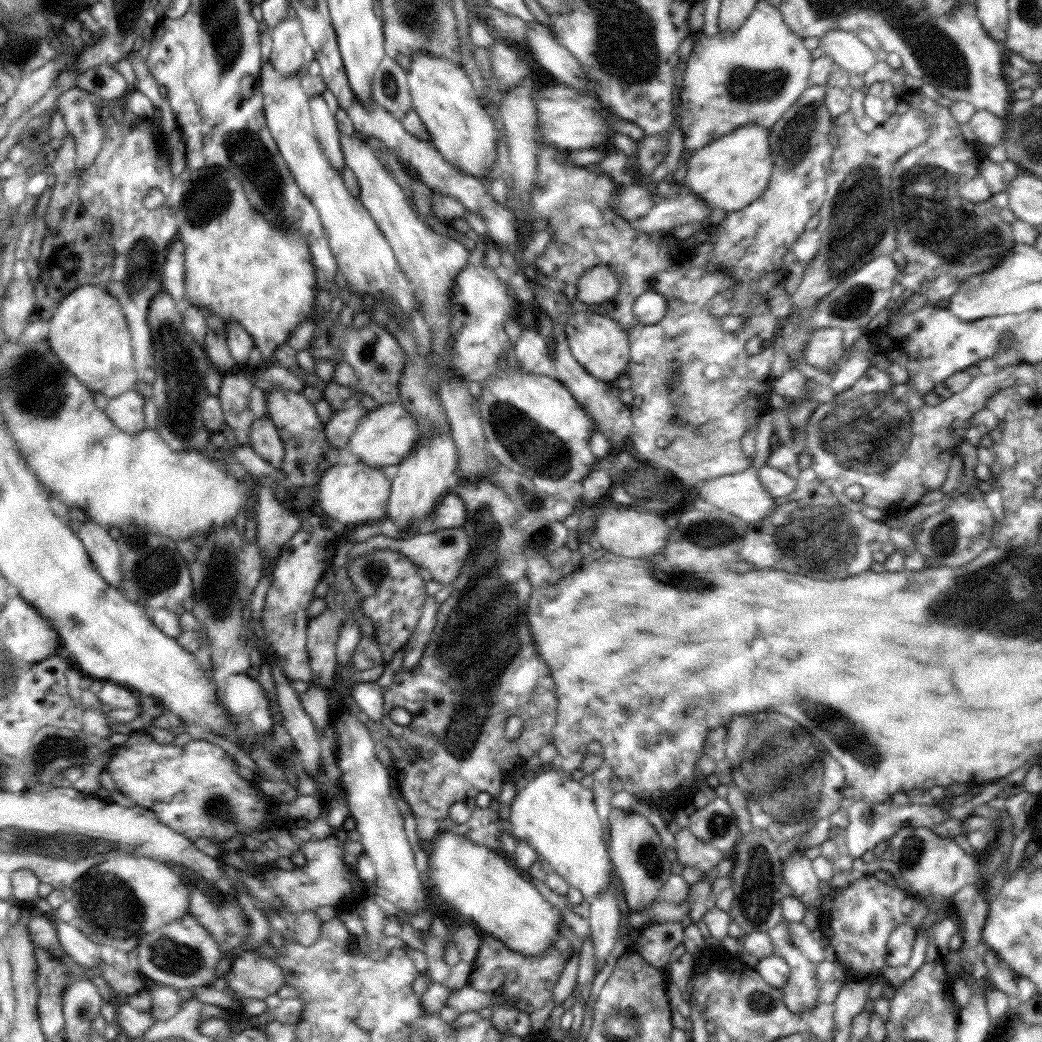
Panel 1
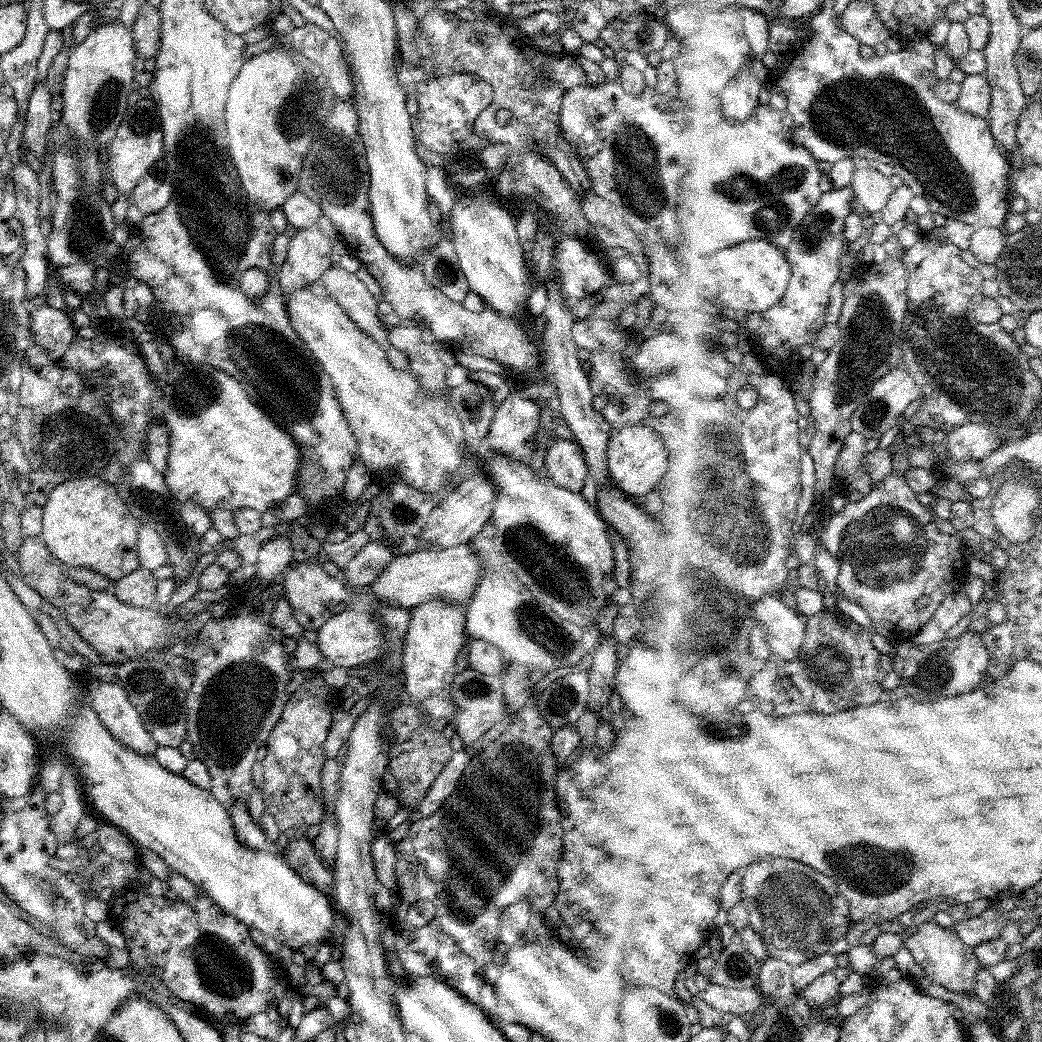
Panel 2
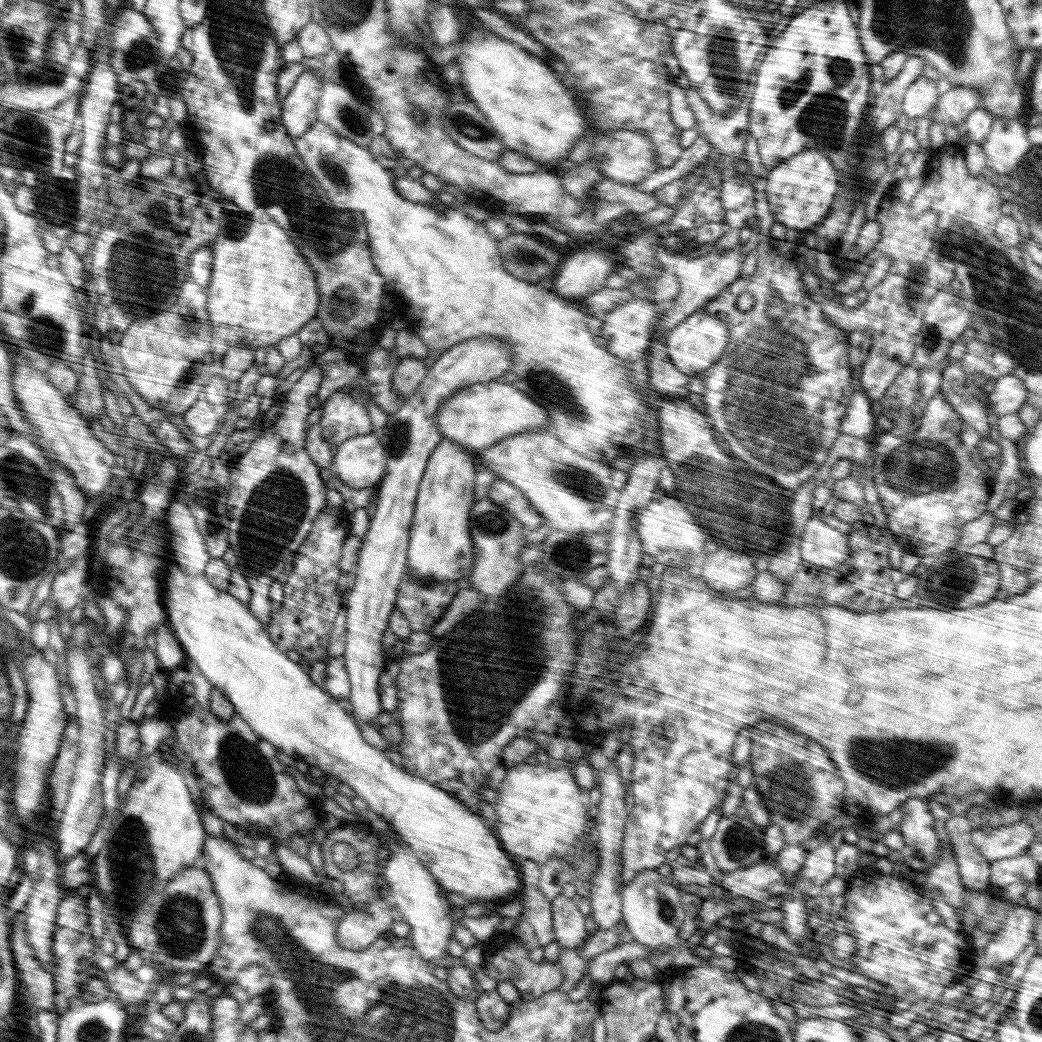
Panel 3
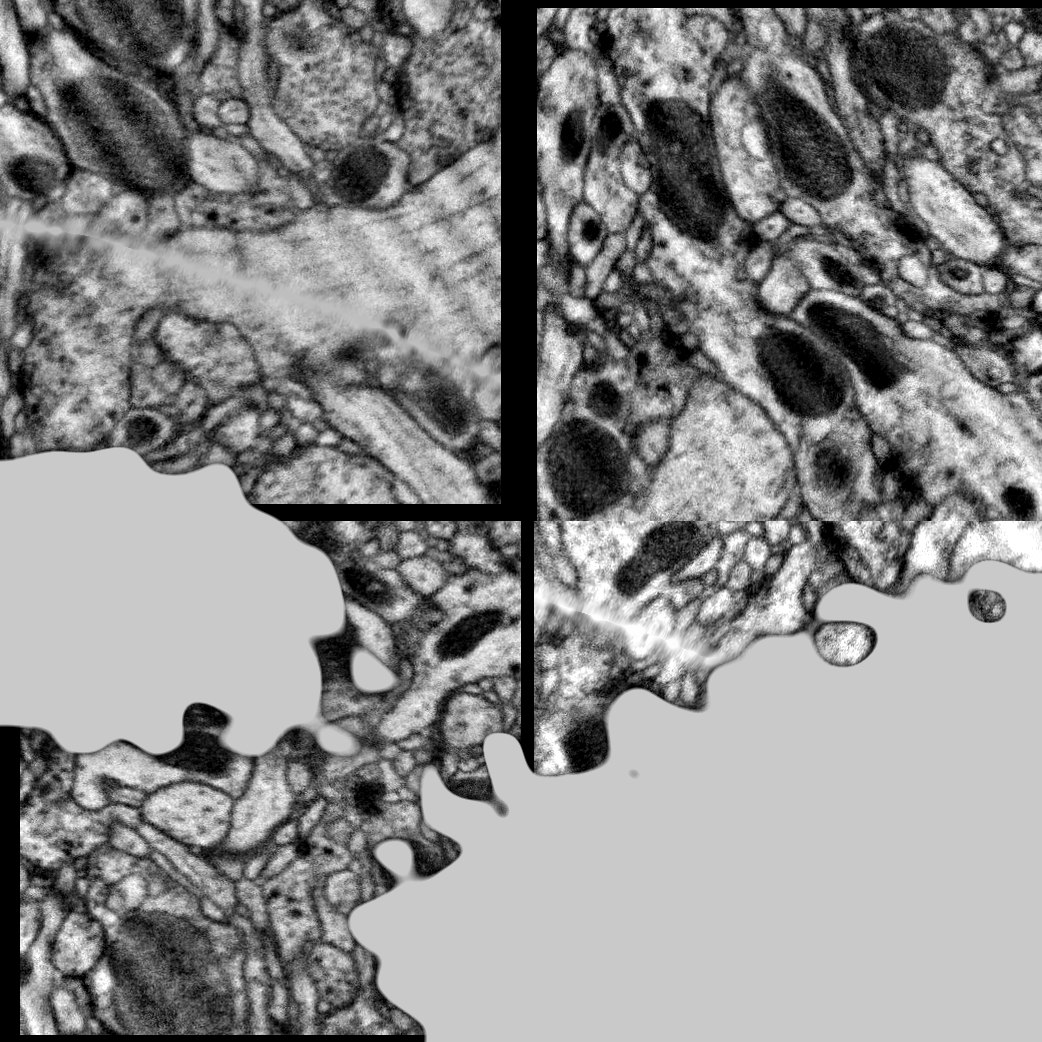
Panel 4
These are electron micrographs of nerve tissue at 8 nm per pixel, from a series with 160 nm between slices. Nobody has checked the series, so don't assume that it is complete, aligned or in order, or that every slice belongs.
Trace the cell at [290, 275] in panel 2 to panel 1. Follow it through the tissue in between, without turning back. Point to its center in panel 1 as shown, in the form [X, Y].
[287, 51]

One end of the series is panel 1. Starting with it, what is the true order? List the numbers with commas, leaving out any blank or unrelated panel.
1, 2, 3, 4

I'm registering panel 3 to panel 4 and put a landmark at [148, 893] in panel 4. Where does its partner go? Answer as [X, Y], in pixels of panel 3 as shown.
[774, 294]

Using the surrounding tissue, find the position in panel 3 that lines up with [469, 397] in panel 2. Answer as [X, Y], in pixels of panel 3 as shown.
[524, 254]

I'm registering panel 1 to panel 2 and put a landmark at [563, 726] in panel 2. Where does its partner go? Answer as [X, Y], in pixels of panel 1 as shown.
[536, 567]

